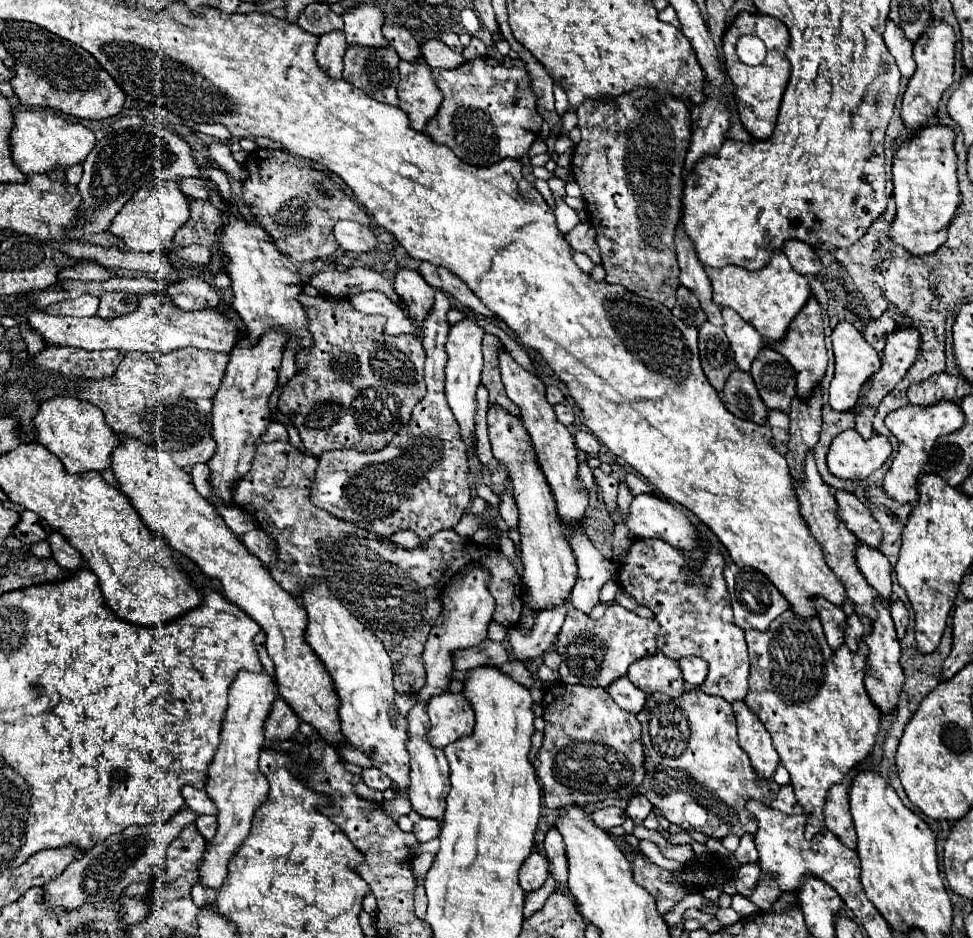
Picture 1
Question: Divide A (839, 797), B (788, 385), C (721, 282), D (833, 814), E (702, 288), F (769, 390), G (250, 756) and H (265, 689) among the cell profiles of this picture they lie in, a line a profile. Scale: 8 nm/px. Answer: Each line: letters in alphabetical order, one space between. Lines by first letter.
A D
B F
C
E
G H

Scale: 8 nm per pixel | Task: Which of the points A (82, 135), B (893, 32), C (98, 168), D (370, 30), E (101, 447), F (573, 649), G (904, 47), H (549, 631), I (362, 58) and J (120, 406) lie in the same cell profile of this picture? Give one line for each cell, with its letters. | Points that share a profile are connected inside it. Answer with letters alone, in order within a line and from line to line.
A
B G
C
D
E
F
H
I
J

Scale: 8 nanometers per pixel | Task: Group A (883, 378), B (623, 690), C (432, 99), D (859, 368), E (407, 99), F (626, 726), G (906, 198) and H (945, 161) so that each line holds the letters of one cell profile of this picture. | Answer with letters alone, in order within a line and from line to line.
A
B
C E
D
F
G H

